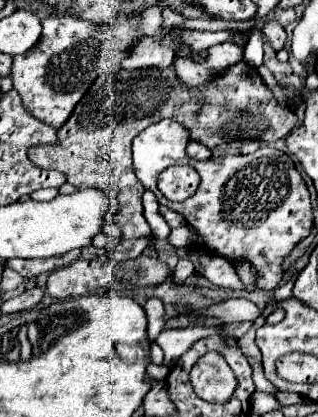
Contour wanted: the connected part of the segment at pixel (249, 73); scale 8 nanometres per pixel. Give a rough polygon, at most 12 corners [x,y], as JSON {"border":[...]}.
{"border":[[245,61],[221,85],[173,69],[103,75],[29,161],[117,195],[123,239],[151,235],[131,141],[179,121],[211,149],[297,123]]}

